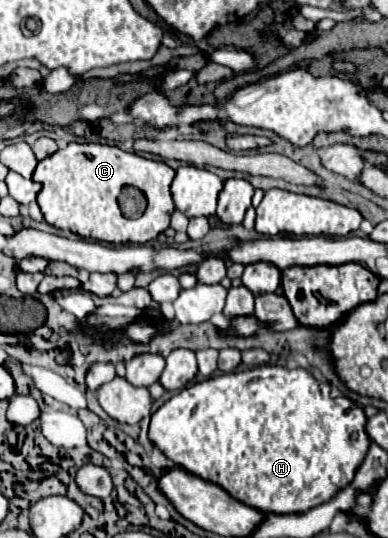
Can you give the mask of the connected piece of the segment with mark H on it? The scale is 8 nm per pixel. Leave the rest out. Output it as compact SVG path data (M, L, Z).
M263 365L263 367L249 369L249 371L223 373L223 375L211 377L207 381L187 385L183 391L175 393L167 403L163 403L153 413L151 425L149 425L149 439L177 467L183 467L185 471L223 487L231 497L235 497L237 501L241 501L253 509L259 509L261 513L305 513L305 511L329 501L331 497L335 497L343 487L347 487L353 481L353 475L355 475L357 467L363 463L363 457L367 455L367 449L371 445L371 439L365 433L365 423L367 423L367 417L365 417L363 409L355 407L347 397L331 397L329 385L317 381L311 371L307 371L307 369L285 369L285 367L277 367L277 365L273 365L273 367Z

